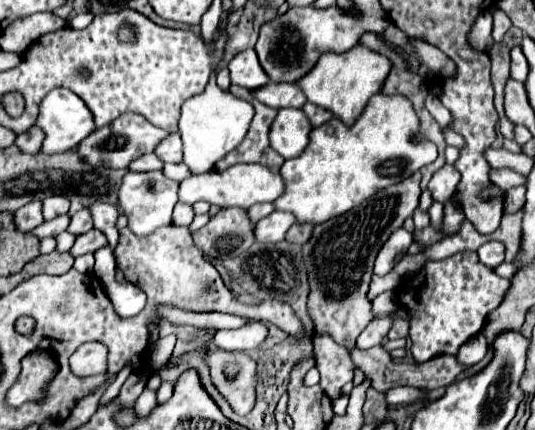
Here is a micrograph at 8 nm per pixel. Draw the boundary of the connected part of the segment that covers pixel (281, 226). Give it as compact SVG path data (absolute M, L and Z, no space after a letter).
M273 211L271 215L267 215L259 223L255 223L255 227L253 227L255 241L259 241L259 243L279 243L293 223L295 223L293 215L283 213L283 211Z

